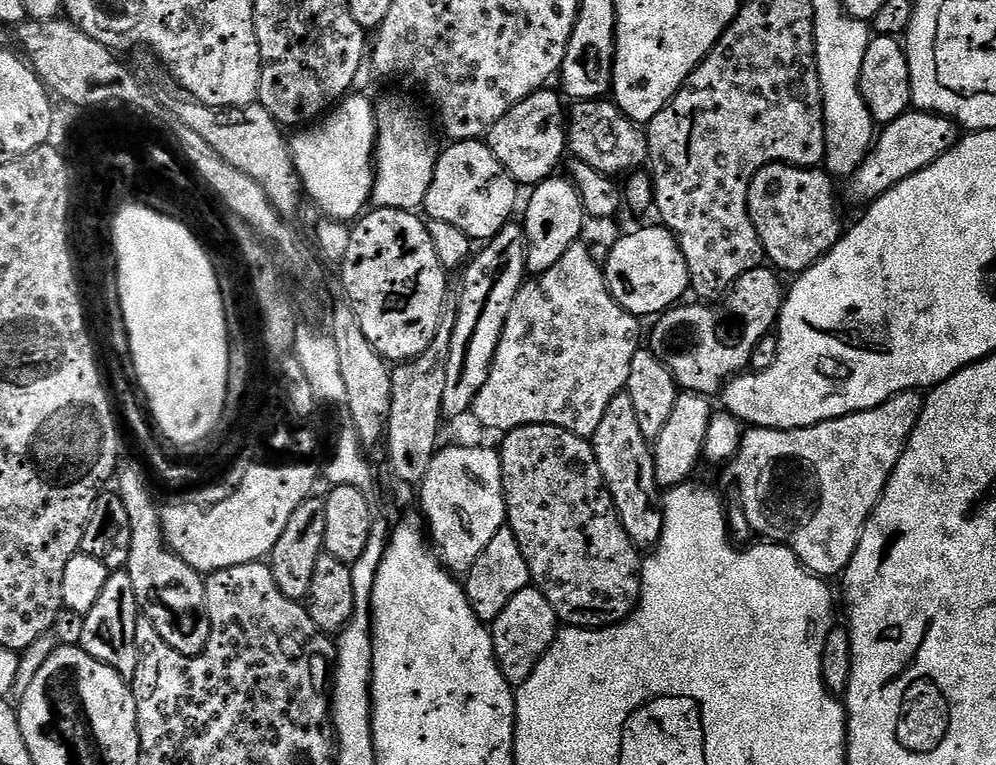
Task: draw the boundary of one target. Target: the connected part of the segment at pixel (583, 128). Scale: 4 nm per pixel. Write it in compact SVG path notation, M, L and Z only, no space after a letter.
M611 99L603 100L578 100L567 109L566 127L568 130L567 151L575 159L586 162L594 170L598 170L604 176L613 178L619 177L619 172L624 172L627 168L640 170L648 164L648 134L641 125L632 120L621 110Z

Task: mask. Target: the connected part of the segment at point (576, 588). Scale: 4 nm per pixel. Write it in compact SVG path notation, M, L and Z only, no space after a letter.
M527 424L518 426L514 430L503 433L501 444L498 444L500 461L502 462L502 486L504 487L504 501L506 502L507 527L514 530L518 544L522 546L522 558L526 558L526 566L532 575L531 583L554 606L556 619L561 625L569 628L611 628L614 624L621 624L631 616L640 600L640 570L642 567L641 553L630 542L626 530L620 521L618 510L612 501L610 490L602 478L602 470L598 470L598 458L592 449L591 439L574 434L570 430L562 430L558 426L549 424Z

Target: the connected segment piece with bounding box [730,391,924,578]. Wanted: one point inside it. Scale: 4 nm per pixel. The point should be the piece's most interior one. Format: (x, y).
(813, 489)

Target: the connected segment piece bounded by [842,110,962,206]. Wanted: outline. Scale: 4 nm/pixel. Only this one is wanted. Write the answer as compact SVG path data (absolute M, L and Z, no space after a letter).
M909 110L897 120L883 125L882 131L875 137L858 170L854 170L854 174L847 177L845 184L848 185L842 188L843 195L845 192L852 204L873 204L878 198L882 198L882 194L886 194L886 190L898 186L898 182L918 174L918 170L942 158L942 154L950 151L960 139L962 129L949 116L939 116L936 112Z

